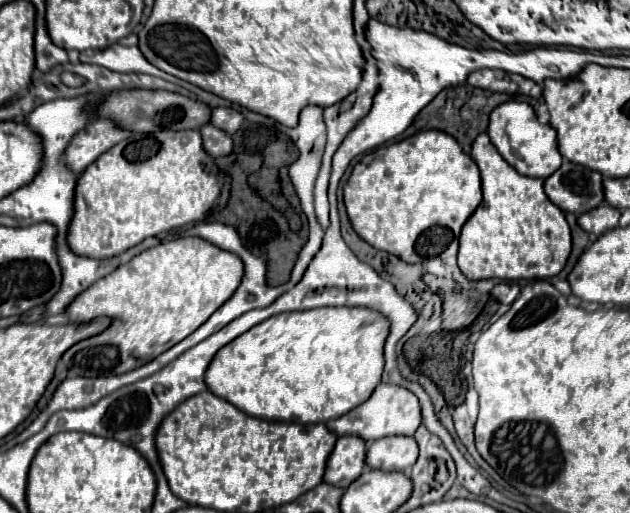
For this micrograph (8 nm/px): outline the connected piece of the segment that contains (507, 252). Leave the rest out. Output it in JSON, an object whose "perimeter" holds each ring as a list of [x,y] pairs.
{"perimeter":[[[478,135],[472,145],[472,157],[482,173],[482,191],[484,201],[466,221],[460,235],[460,251],[458,251],[458,267],[460,271],[472,279],[500,279],[504,281],[541,280],[556,277],[564,267],[572,251],[572,235],[564,213],[546,197],[544,181],[524,177],[516,173],[512,165],[504,161],[504,157],[496,151],[488,135]]]}

